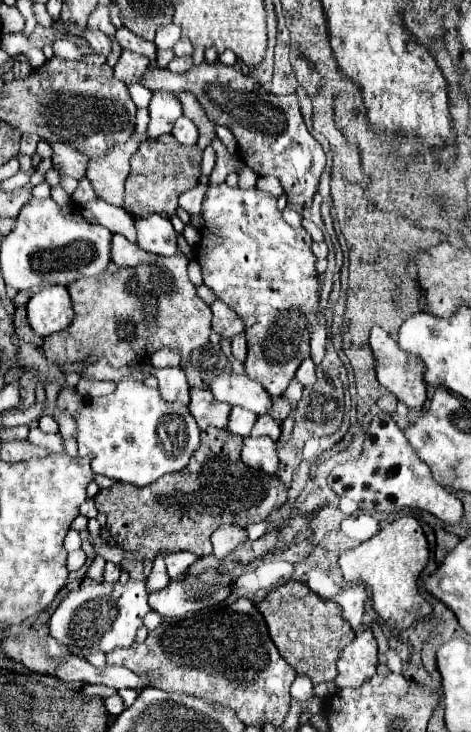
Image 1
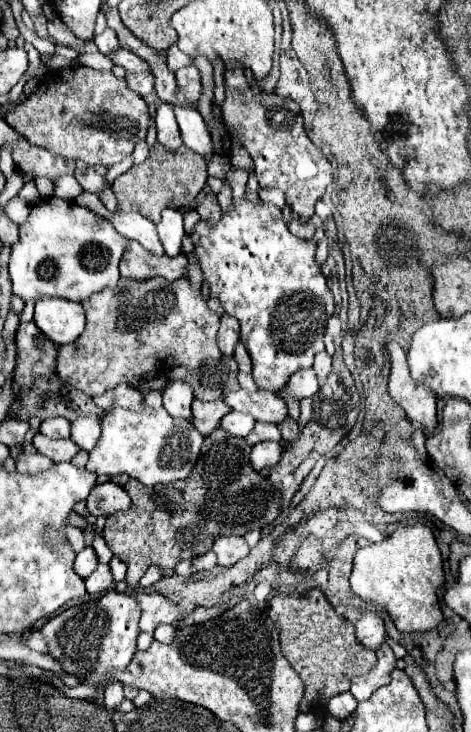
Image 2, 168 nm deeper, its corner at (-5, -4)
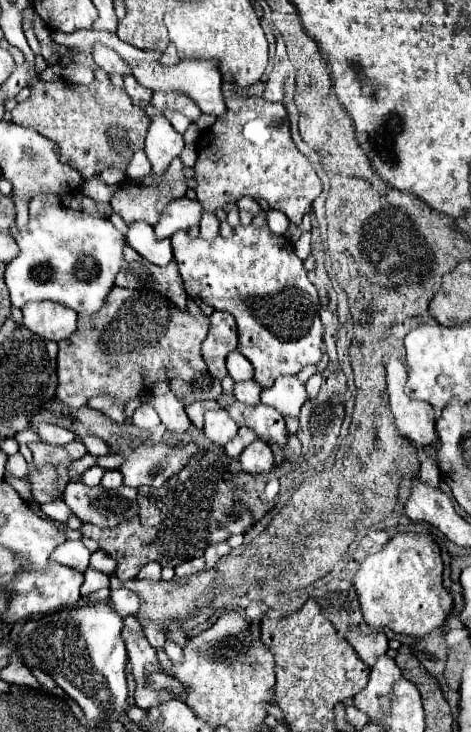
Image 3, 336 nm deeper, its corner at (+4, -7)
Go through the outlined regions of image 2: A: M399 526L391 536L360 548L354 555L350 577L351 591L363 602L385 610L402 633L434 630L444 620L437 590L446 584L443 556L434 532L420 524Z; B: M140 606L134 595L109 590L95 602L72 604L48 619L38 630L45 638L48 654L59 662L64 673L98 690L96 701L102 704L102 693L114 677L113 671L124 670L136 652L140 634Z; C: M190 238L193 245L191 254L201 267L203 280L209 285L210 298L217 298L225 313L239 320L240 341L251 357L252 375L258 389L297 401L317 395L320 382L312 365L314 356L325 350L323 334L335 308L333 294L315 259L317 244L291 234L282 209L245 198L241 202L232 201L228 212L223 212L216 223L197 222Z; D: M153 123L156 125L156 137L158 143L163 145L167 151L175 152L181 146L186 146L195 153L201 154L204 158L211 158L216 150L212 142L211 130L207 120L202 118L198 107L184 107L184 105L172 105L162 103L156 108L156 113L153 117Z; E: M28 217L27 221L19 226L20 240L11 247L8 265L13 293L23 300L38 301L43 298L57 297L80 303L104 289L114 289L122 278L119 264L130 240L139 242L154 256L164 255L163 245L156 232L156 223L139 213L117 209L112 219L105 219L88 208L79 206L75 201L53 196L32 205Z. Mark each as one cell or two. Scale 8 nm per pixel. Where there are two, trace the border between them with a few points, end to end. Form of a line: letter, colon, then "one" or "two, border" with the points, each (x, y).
A: one
B: one
C: two, border (311, 368), (302, 368), (295, 371), (278, 393)
D: two, border (174, 105), (173, 111), (176, 124), (184, 144)
E: two, border (110, 219), (112, 226), (130, 239)

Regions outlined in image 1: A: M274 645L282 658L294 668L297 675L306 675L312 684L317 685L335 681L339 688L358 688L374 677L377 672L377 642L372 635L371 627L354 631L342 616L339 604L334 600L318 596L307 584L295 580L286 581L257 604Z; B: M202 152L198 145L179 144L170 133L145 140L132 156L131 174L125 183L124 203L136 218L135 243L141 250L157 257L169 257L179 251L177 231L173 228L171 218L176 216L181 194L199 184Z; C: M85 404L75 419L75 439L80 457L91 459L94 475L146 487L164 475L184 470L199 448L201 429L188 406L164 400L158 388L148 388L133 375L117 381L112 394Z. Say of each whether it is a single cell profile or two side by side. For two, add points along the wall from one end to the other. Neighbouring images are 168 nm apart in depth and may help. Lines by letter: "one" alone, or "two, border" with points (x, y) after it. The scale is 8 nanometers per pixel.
A: two, border (355, 631), (353, 638), (340, 650), (337, 657), (335, 680)
B: two, border (136, 218), (159, 213), (170, 219)
C: one

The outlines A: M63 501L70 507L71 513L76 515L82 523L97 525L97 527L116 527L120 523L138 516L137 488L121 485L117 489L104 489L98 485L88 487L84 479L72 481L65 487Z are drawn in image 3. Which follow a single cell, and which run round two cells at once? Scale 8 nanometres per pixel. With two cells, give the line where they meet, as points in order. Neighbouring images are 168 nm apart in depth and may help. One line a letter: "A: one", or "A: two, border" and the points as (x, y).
A: one

